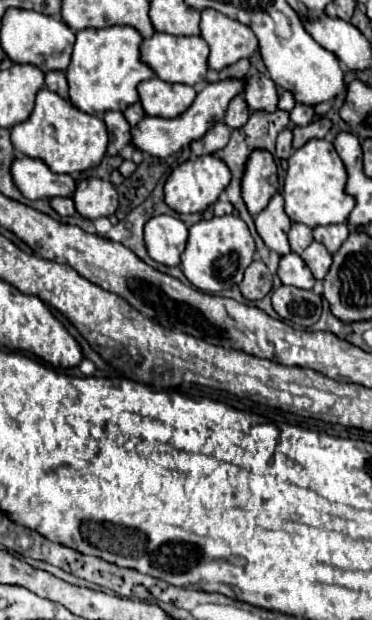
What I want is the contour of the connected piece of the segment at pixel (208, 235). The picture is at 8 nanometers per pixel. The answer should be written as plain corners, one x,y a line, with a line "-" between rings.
213,216
211,220
199,220
189,228
187,248
181,254
181,270
195,288
215,294
229,290
243,280
243,272
251,264
253,252
255,242
249,234
247,224
239,216

